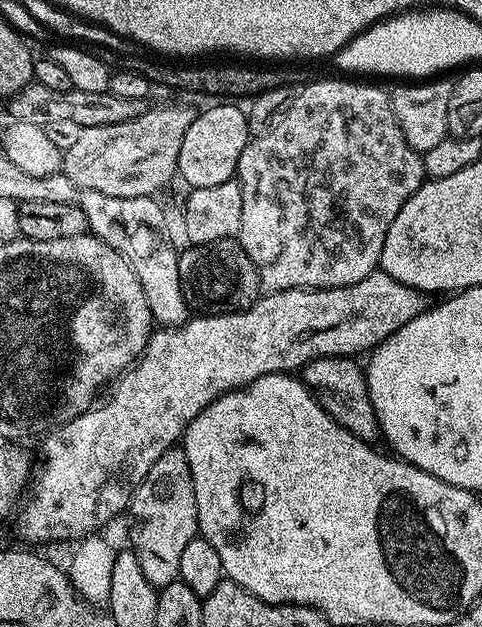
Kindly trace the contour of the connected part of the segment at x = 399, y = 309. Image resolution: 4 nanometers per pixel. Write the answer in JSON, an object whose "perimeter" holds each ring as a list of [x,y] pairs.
{"perimeter":[[[376,271],[349,287],[267,293],[243,313],[195,315],[192,321],[184,320],[178,327],[152,332],[143,354],[114,382],[115,394],[100,409],[92,407],[42,438],[43,458],[40,461],[38,458],[34,466],[27,506],[19,513],[20,535],[27,541],[74,542],[98,534],[102,525],[109,524],[122,509],[124,512],[130,506],[131,495],[145,475],[149,475],[149,467],[182,438],[187,424],[197,419],[199,412],[222,393],[244,389],[265,375],[302,370],[318,357],[366,354],[428,308],[428,294]]]}

